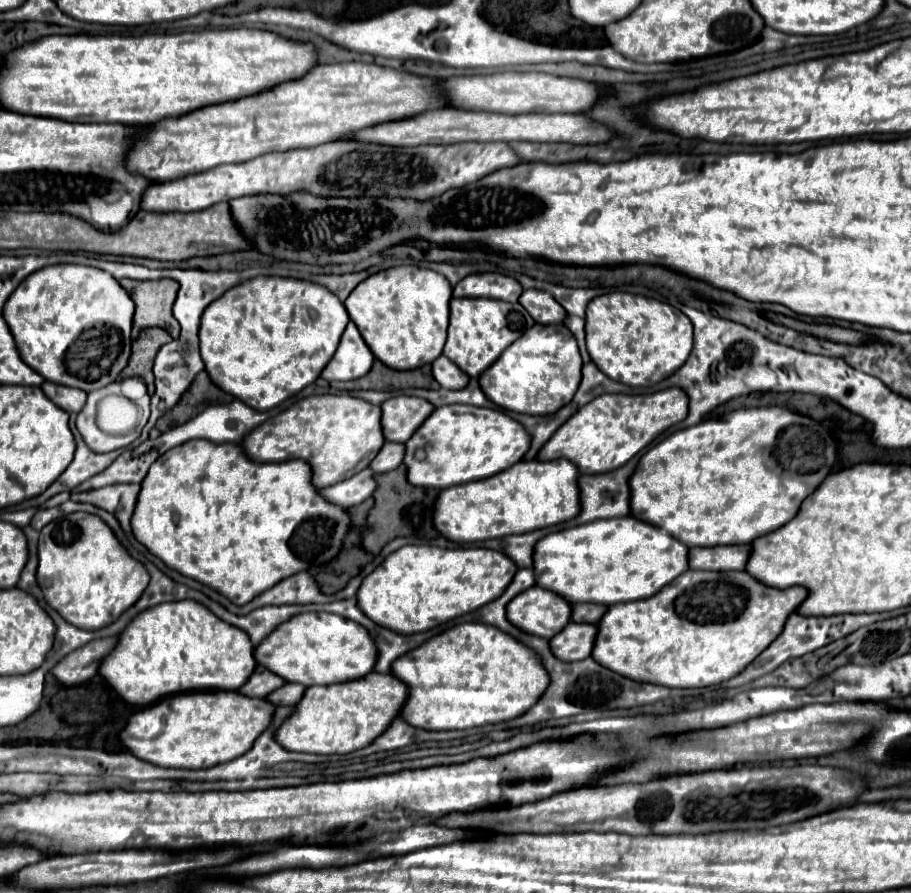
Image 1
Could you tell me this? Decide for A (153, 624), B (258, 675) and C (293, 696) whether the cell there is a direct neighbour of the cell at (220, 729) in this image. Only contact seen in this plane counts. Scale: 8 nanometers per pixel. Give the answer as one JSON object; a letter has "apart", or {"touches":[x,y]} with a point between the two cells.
{"A":{"touches":[187,692]},"B":{"touches":[250,696]},"C":{"touches":[269,702]}}

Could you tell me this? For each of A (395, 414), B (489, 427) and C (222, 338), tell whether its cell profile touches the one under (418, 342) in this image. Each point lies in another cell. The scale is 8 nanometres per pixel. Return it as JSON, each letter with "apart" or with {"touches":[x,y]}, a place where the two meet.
{"A":"apart","B":"apart","C":{"touches":[347,311]}}

